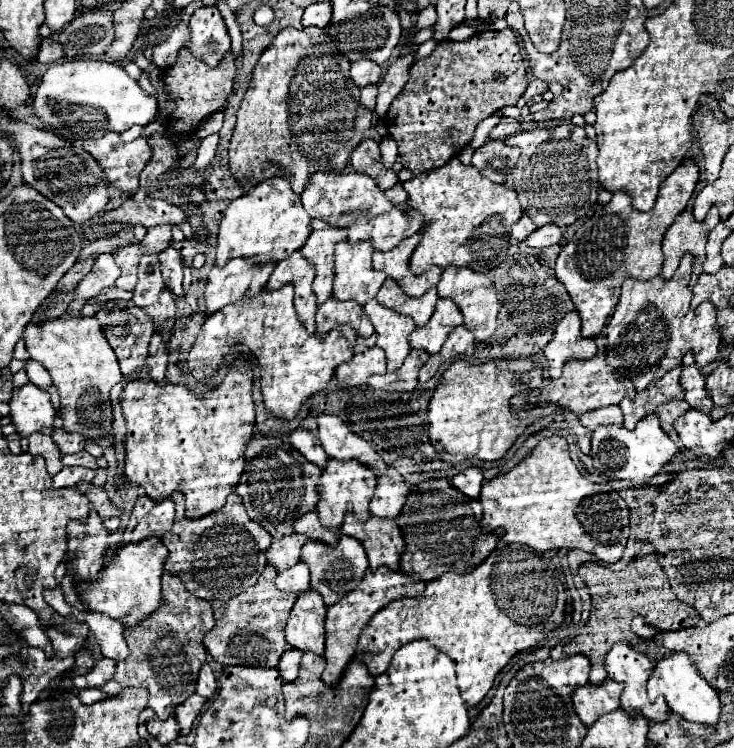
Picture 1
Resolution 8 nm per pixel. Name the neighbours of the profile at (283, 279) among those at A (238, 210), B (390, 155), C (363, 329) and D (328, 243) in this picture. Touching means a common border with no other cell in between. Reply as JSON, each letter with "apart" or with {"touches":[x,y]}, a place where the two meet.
{"A":{"touches":[287,257]},"B":"apart","C":{"touches":[314,320]},"D":{"touches":[313,277]}}

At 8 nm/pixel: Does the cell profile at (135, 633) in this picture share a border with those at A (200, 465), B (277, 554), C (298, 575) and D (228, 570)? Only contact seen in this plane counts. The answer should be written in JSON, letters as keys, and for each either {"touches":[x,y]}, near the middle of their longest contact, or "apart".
{"A":"apart","B":"apart","C":"apart","D":{"touches":[185,586]}}

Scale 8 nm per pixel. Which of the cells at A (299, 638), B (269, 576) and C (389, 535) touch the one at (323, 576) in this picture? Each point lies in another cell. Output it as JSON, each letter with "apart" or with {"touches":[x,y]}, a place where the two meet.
{"A":{"touches":[321,596]},"B":"apart","C":{"touches":[361,546]}}

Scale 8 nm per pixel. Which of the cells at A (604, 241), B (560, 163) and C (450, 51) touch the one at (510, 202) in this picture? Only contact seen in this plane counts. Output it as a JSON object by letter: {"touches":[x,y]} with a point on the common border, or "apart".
{"A":"apart","B":{"touches":[516,195]},"C":{"touches":[436,168]}}

